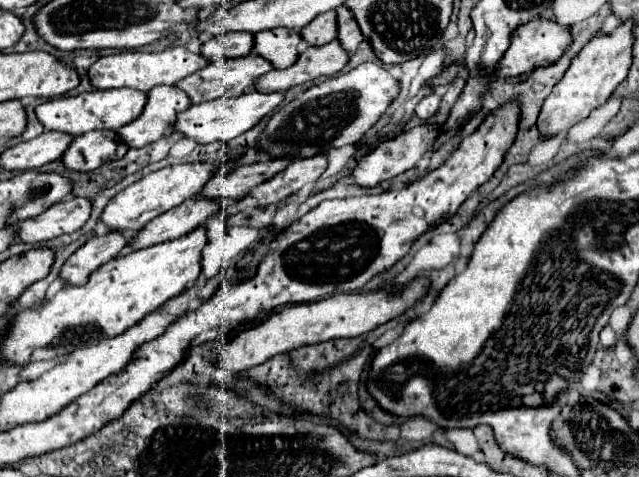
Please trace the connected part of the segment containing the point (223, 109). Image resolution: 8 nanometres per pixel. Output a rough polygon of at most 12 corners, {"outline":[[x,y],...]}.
{"outline":[[280,92],[214,98],[174,128],[198,144],[228,142],[282,102]]}

